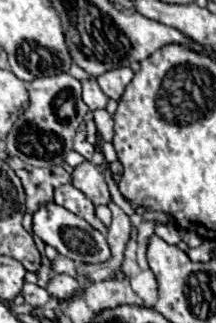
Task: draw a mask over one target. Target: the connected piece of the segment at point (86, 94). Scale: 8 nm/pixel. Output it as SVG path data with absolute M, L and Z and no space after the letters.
M94 78L82 82L82 86L84 86L82 100L88 104L90 110L102 110L102 108L106 108L106 104L108 104L110 98L102 92L102 88L98 86L98 82Z

